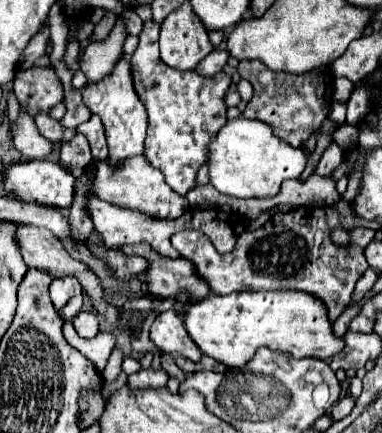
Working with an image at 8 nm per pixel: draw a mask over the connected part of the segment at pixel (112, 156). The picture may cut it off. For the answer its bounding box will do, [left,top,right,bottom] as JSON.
[83,57,147,165]

